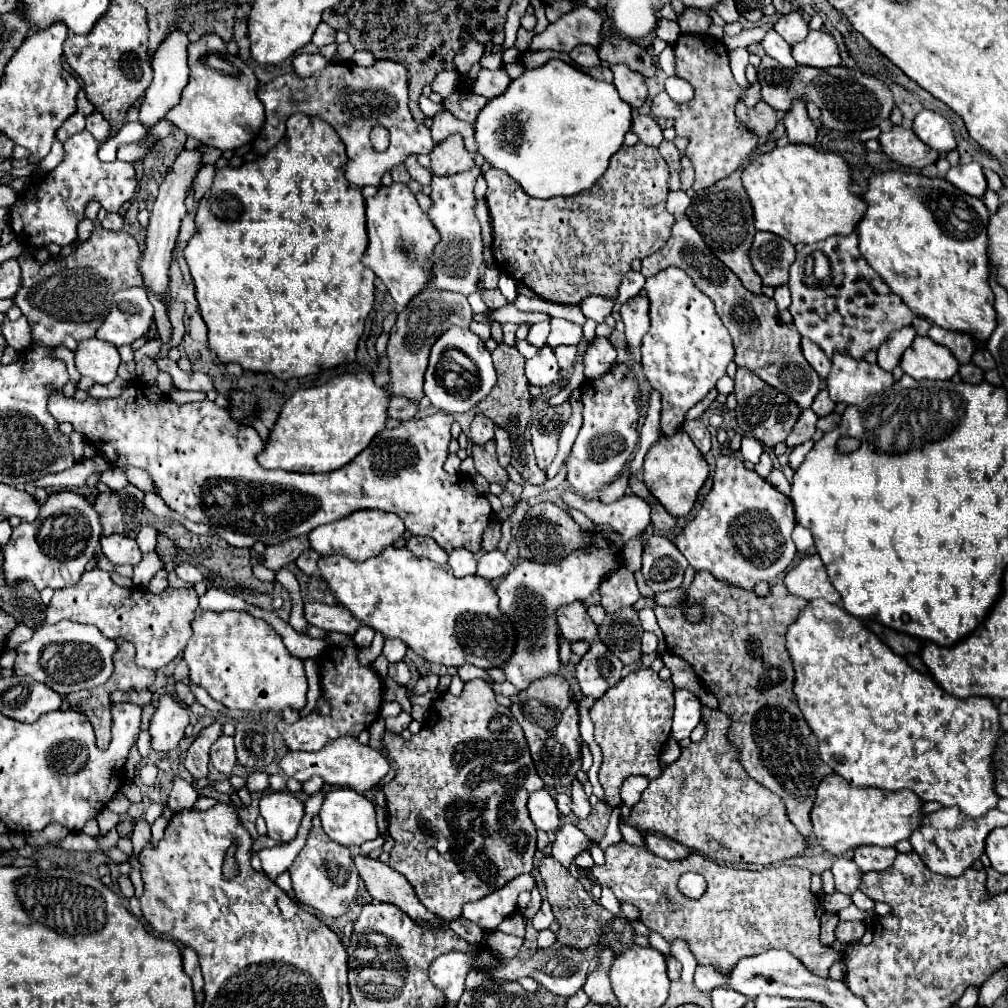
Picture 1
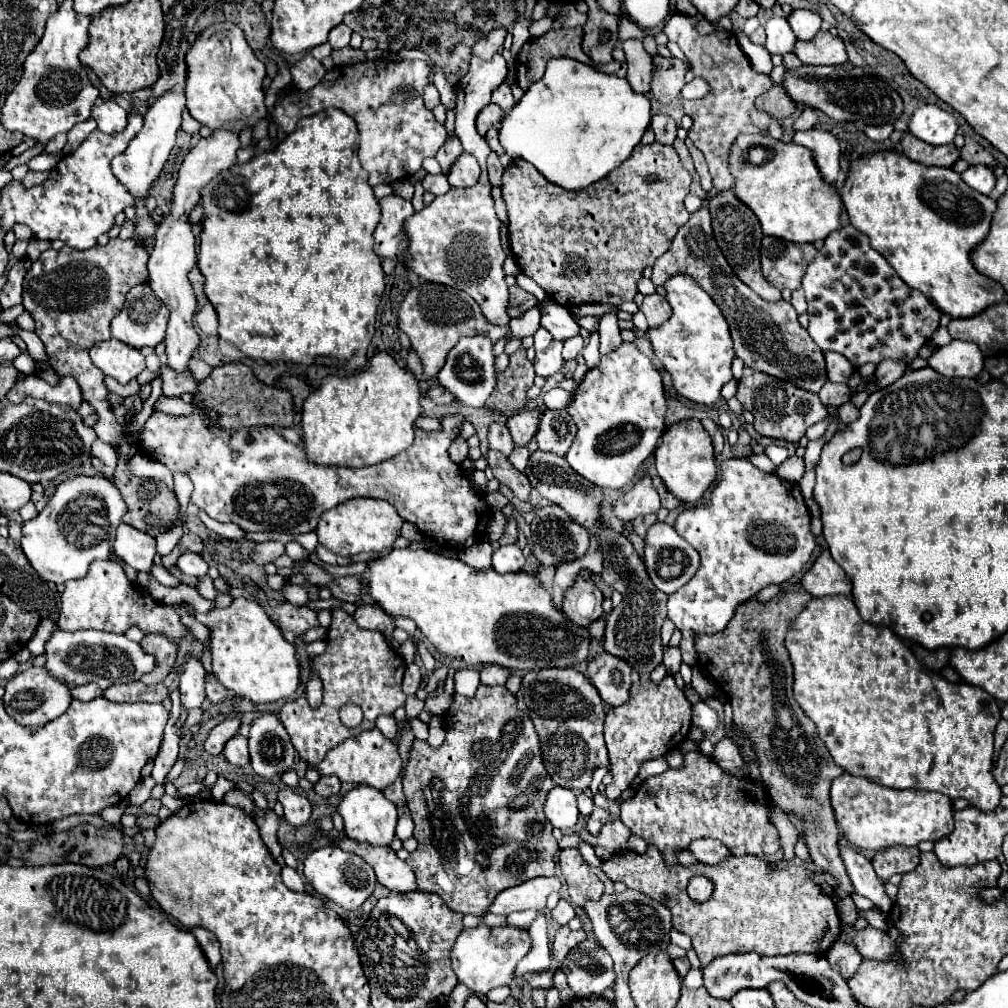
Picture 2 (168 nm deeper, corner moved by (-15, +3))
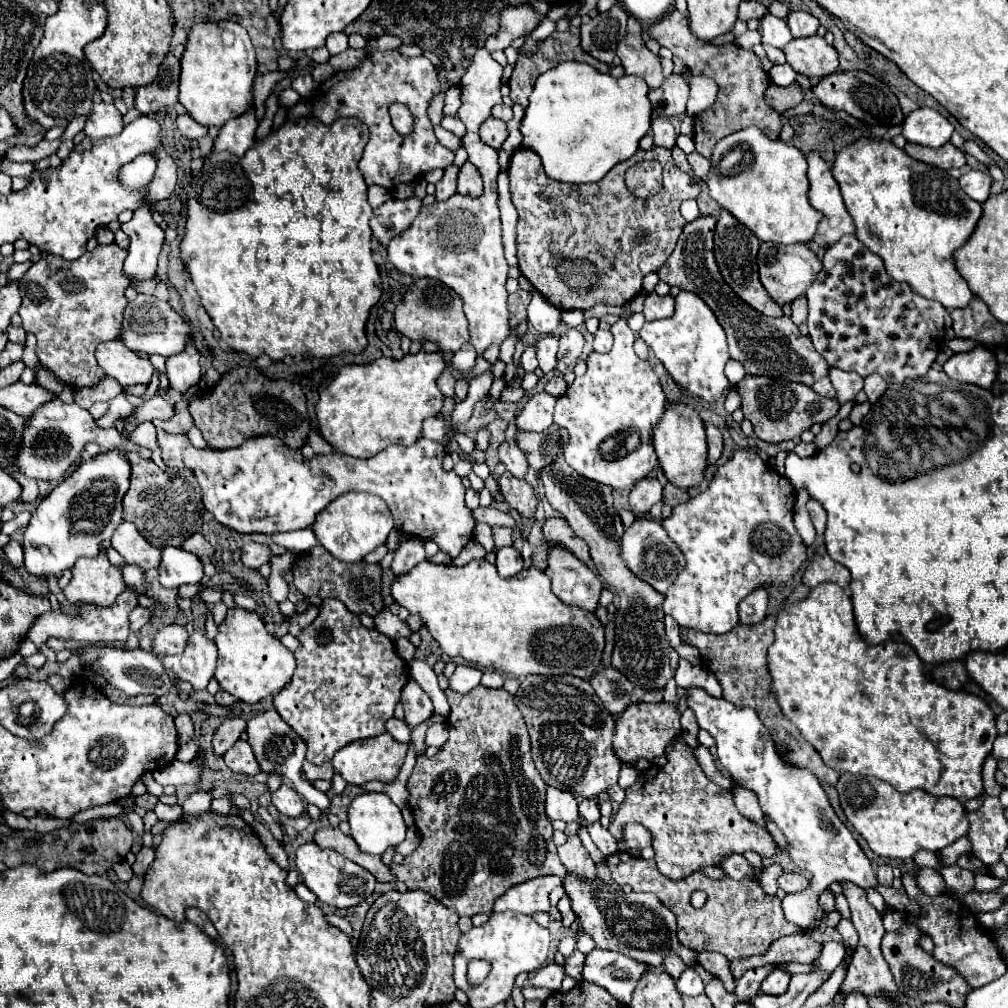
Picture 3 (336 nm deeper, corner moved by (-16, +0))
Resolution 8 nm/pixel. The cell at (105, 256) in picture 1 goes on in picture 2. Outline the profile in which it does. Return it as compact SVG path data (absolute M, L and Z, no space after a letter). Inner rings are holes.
M109 239L107 245L95 245L85 251L63 247L59 251L47 249L31 265L23 283L23 305L35 319L35 333L43 341L49 365L59 375L71 375L79 383L83 397L95 407L99 419L93 431L103 443L113 447L121 445L125 439L123 425L115 419L113 409L107 401L107 387L103 383L103 373L89 359L89 349L93 343L109 339L111 319L123 309L125 295L131 287L147 281L147 247L139 247L135 239Z

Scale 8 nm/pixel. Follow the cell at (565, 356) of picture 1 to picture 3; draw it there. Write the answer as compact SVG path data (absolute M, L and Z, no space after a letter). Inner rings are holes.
M568 328L560 334L558 360L566 366L574 366L576 360L582 356L582 348L584 348L584 336L576 328Z

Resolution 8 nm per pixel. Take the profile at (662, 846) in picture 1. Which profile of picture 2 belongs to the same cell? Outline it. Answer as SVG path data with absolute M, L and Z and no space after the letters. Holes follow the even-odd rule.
M695 839L695 843L691 843L689 851L695 855L697 861L711 863L711 865L721 863L725 857L729 857L727 847L715 839Z

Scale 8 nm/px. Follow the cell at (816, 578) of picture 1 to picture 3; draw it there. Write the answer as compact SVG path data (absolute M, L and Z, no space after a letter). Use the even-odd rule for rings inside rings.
M818 546L814 552L814 560L808 564L804 576L802 576L802 584L814 588L822 582L836 582L842 588L848 588L850 584L850 572L840 566L838 562L834 562L824 546Z

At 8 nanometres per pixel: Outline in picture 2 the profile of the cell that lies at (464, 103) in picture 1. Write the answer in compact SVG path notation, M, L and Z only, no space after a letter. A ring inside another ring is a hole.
M489 103L487 107L483 107L483 111L477 115L477 131L481 135L485 135L489 131L489 127L497 125L503 119L503 109L497 107L497 103Z

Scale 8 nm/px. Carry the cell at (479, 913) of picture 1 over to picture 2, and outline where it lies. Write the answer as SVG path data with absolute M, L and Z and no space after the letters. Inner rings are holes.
M535 877L519 887L509 887L501 891L489 907L489 913L511 915L513 911L525 909L545 909L545 899L549 893L559 891L561 881L557 877Z

